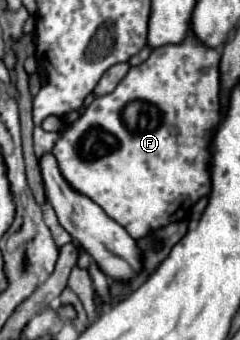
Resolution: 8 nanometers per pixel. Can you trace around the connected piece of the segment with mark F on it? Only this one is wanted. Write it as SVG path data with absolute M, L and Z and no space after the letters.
M189 27L187 37L179 43L179 45L165 45L165 47L157 47L153 49L153 53L149 55L149 59L145 63L141 63L139 67L131 67L129 73L123 77L123 81L115 87L113 93L107 93L103 97L97 97L83 113L83 117L79 117L69 129L63 131L63 135L55 141L53 147L53 155L59 161L59 169L63 173L63 177L69 181L69 185L73 189L77 189L79 193L87 195L89 199L93 199L111 219L115 219L119 225L125 227L125 231L133 237L145 237L151 229L159 229L171 221L179 221L179 219L187 219L191 207L205 197L211 191L211 181L209 181L209 141L211 135L215 131L215 127L221 121L221 73L219 73L219 63L221 63L221 53L217 49L211 49L207 45L203 45L193 29Z

